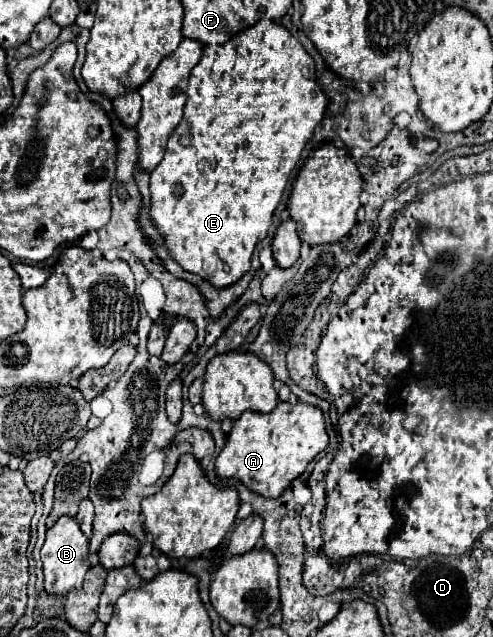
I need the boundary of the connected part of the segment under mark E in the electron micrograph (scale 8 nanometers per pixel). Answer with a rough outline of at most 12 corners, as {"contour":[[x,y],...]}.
{"contour":[[277,21],[207,45],[151,171],[173,259],[249,269],[329,99]]}

